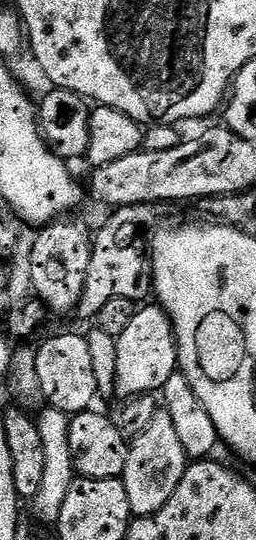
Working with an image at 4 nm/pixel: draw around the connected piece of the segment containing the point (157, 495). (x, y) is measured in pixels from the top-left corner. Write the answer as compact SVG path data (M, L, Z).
M159 411L148 431L130 441L128 467L124 467L121 481L124 491L128 491L130 512L134 517L151 517L180 487L180 479L184 479L184 471L188 458L184 451L184 443L180 443L180 435L176 435L176 423L172 423L172 415Z

